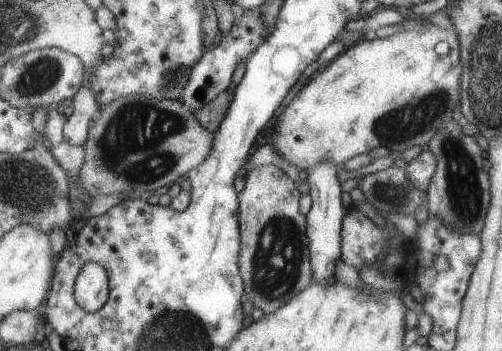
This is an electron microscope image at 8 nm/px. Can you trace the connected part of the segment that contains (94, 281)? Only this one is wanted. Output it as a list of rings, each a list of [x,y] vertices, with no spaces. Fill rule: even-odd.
[[[88,261],[75,282],[75,297],[87,313],[100,311],[110,294],[109,272],[99,262]]]

